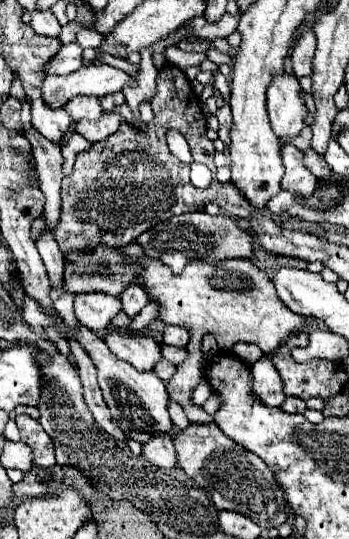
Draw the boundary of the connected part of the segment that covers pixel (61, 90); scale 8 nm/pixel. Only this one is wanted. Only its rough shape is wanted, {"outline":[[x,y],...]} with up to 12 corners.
{"outline":[[102,62],[46,78],[46,106],[120,92],[134,76]]}

